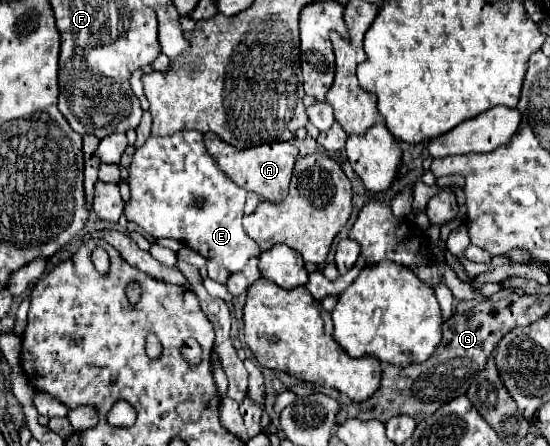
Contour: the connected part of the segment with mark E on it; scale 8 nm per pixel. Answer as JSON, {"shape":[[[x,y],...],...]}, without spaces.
{"shape":[[[178,131],[168,137],[150,137],[142,147],[136,149],[132,163],[128,167],[130,177],[130,201],[126,203],[126,219],[142,227],[144,233],[154,237],[170,237],[180,241],[182,245],[194,249],[208,261],[214,261],[226,267],[230,273],[240,271],[248,259],[260,257],[262,249],[256,241],[252,241],[242,229],[242,215],[244,215],[244,201],[246,189],[236,185],[208,155],[204,145],[204,135],[200,131]]]}

